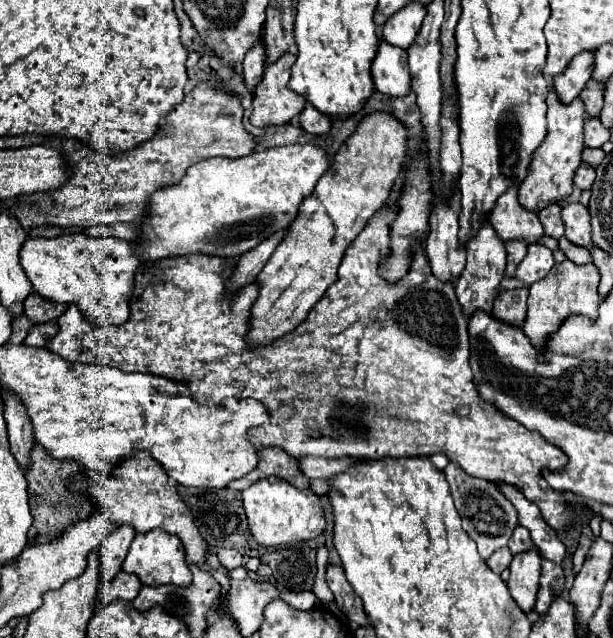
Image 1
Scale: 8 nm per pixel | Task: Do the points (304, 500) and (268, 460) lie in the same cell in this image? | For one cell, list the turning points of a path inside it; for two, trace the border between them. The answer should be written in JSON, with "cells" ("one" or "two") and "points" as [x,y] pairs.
{"cells":"two","points":[[240,492],[253,485],[253,483],[272,476],[283,479],[283,481],[290,483],[297,489],[308,488]]}

